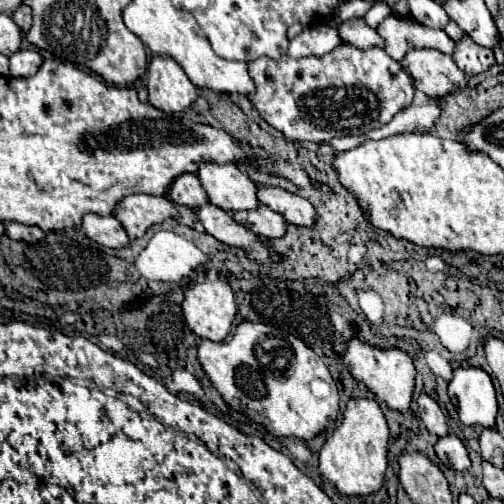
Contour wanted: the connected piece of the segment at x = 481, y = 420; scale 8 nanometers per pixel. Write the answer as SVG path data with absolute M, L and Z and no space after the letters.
M478 367L454 369L454 379L448 385L450 401L458 409L458 417L470 427L494 427L498 415L496 391L486 371Z

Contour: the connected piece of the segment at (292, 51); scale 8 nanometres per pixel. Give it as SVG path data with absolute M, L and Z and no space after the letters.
M334 21L314 23L314 25L308 25L289 42L288 55L294 59L308 57L308 55L326 55L340 43L342 43L342 39L336 31Z

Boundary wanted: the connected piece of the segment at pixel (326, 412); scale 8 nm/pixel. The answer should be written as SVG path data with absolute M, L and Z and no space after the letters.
M242 321L236 327L236 333L220 343L210 343L204 339L198 345L198 361L208 375L214 389L222 395L222 399L232 405L232 399L238 399L240 407L246 409L244 413L264 425L272 435L276 437L298 437L304 441L314 439L318 433L324 433L328 427L334 425L338 415L338 389L332 381L332 375L328 367L322 363L322 359L306 347L298 337L264 323L252 323Z

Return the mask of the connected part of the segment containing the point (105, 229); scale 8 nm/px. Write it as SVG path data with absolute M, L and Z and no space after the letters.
M84 215L84 221L78 229L104 247L112 247L112 249L130 247L130 237L126 237L126 231L122 229L120 221L112 215L108 217Z

